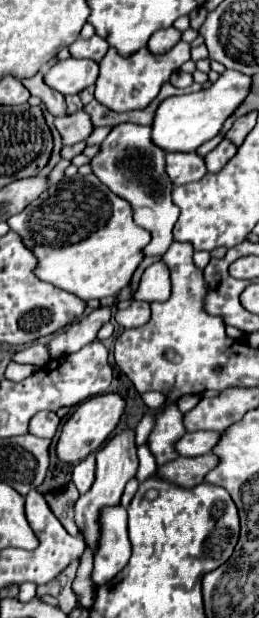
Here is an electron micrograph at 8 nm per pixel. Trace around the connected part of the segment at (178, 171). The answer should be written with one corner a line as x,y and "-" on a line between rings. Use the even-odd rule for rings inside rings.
167,153
165,173
169,175
171,183
185,185
191,181
199,181
207,173
207,169
203,157
195,153

